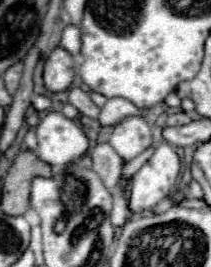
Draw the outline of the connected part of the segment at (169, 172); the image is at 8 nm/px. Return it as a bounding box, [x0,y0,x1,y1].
[129,143,179,215]

